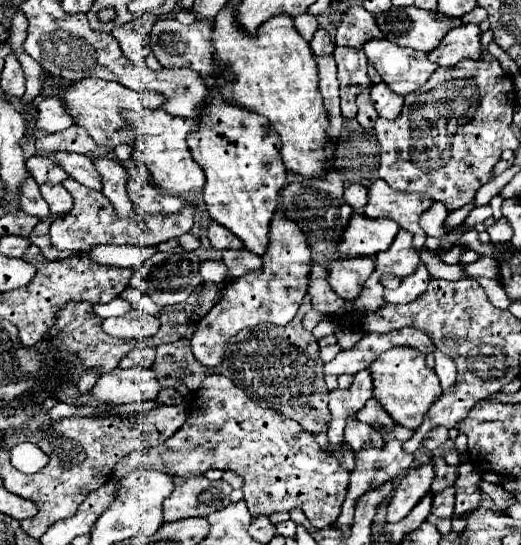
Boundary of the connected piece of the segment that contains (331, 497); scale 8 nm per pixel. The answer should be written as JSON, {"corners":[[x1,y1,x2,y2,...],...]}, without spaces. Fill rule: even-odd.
{"corners":[[207,375,201,383,195,405,191,403,191,411,183,427,169,437,165,443,157,447,149,447,145,451,135,451,127,457,123,457,117,465,113,475,125,477,129,471,135,469,157,469,165,471,173,477,193,477,203,475,207,469,229,469,243,477,243,493,247,507,253,517,257,515,271,515,277,511,289,511,293,507,301,507,307,519,313,527,321,529,337,521,341,513,341,503,347,493,349,485,349,471,343,469,335,457,327,455,313,439,311,433,303,431,293,419,281,415,279,411,269,411,263,407,257,407,233,381,229,381,223,375]]}

